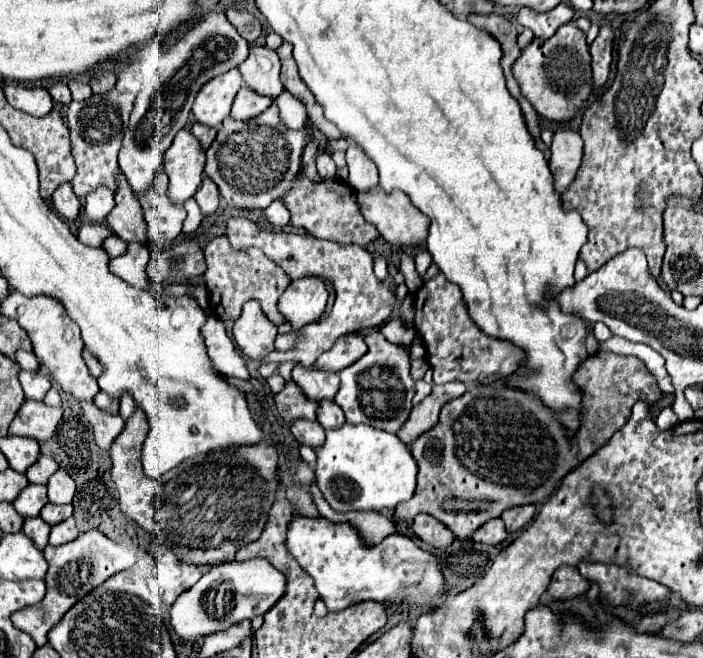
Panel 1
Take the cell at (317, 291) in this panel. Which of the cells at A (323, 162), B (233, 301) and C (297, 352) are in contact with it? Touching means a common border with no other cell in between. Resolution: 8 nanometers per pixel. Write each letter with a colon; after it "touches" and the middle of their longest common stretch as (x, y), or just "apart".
A: apart
B: touches (279, 298)
C: touches (310, 275)

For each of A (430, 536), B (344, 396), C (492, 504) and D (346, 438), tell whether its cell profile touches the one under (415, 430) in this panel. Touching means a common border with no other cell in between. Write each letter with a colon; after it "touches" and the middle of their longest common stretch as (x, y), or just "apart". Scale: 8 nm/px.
A: apart
B: touches (406, 419)
C: touches (438, 416)
D: touches (401, 440)

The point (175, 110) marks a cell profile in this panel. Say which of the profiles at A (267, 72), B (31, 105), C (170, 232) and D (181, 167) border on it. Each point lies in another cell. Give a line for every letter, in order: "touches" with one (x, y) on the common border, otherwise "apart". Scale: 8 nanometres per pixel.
A: touches (246, 57)
B: apart
C: touches (150, 187)
D: touches (171, 144)

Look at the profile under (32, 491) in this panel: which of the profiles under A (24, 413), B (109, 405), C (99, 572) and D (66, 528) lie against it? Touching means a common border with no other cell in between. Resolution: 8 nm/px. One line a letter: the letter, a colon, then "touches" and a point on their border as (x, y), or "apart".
A: apart
B: apart
C: apart
D: apart

